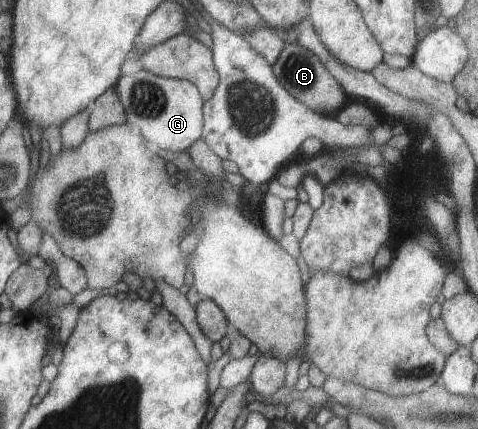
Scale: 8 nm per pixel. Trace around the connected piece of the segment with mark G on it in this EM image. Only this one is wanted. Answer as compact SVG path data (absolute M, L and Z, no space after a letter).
M142 69L133 75L122 76L114 89L123 104L127 124L157 151L181 152L202 136L205 102L199 89L187 80L162 78Z

